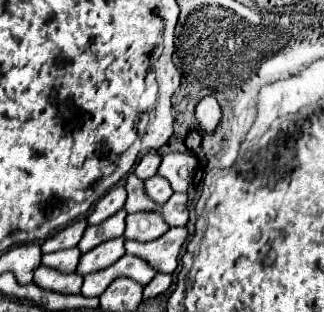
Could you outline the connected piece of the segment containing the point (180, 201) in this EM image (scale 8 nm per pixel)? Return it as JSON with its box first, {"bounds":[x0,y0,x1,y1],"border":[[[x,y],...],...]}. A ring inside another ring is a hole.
{"bounds":[160,194,188,226],"border":[[[172,194],[168,198],[168,202],[162,206],[160,214],[168,226],[186,226],[186,222],[188,222],[186,194]]]}

